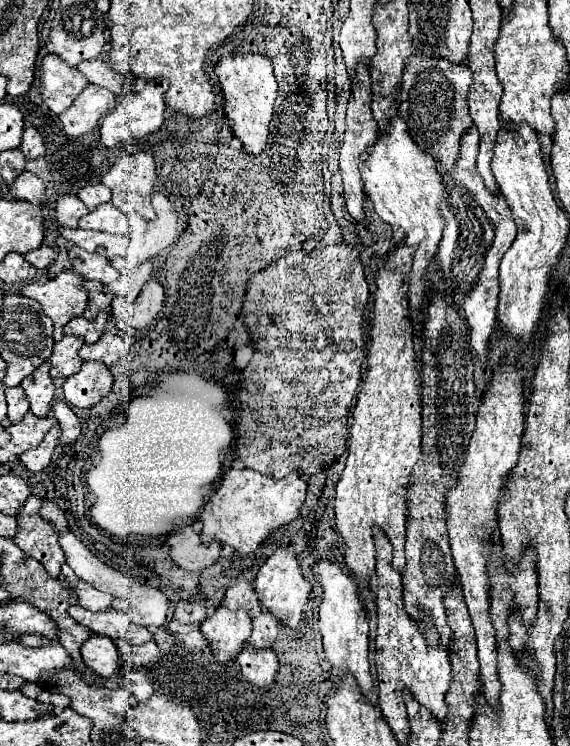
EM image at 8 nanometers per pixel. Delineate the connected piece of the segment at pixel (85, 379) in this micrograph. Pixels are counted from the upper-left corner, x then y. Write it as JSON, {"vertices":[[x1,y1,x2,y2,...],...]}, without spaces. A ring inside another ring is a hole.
{"vertices":[[84,361,82,369,64,383,64,397,72,407,92,407,112,389,112,375,104,363]]}

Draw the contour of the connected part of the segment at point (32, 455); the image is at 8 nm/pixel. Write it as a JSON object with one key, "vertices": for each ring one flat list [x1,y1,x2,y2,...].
{"vertices":[[54,425,54,427,46,433,44,441,42,441,36,449,26,451,26,453,20,457,20,461,22,461,30,471,42,471,44,467,48,467,48,463,50,463,50,459,52,459,54,447,58,445,58,437,60,437,60,425]]}

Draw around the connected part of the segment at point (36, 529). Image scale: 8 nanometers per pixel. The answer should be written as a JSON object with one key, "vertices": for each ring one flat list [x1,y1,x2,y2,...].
{"vertices":[[30,495,24,507,18,513,18,531,14,535,14,543,28,555,34,555,50,577,60,577,60,569,64,563,64,551,60,549,56,527,50,521,40,517,40,505,44,505,44,497]]}

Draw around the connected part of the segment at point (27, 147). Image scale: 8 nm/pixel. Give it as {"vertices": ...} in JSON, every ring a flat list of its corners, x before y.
{"vertices":[[26,127,24,129,20,151,26,155,26,159,36,159,36,157,42,157,46,153,44,139,42,139,40,131,36,131,36,127]]}

